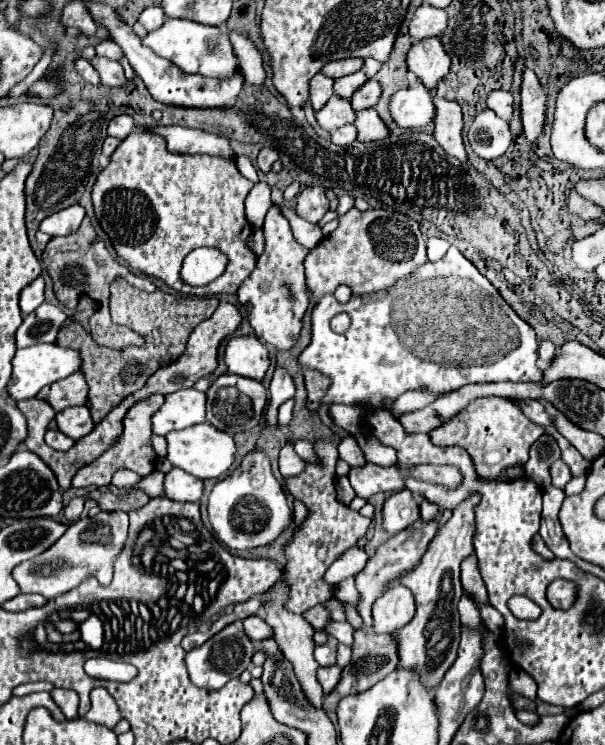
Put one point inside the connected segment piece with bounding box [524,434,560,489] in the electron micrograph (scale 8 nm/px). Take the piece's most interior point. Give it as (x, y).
(544, 451)

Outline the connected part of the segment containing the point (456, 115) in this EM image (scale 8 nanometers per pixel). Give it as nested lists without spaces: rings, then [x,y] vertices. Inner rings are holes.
[[[428,90],[428,92],[432,92],[432,102],[436,104],[436,116],[434,116],[434,138],[436,138],[436,142],[444,148],[444,152],[446,152],[448,156],[454,156],[454,158],[458,158],[462,164],[466,164],[466,162],[468,162],[468,156],[466,156],[464,144],[462,144],[462,110],[460,110],[458,102],[440,98],[440,96],[436,94],[436,90]]]

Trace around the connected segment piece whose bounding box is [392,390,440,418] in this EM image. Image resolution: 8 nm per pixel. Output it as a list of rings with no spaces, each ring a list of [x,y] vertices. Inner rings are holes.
[[[416,390],[416,392],[406,392],[404,396],[396,398],[396,406],[392,408],[392,414],[398,418],[400,414],[412,412],[412,410],[420,410],[426,404],[430,404],[432,400],[436,400],[440,394],[432,394],[432,392],[424,392],[424,390]]]

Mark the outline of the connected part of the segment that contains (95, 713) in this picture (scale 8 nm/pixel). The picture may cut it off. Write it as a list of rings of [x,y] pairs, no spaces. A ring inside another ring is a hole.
[[[94,688],[92,690],[92,708],[88,710],[88,714],[84,718],[88,722],[94,722],[94,724],[98,722],[102,726],[114,728],[116,722],[120,720],[120,712],[118,712],[114,698],[104,688]]]

